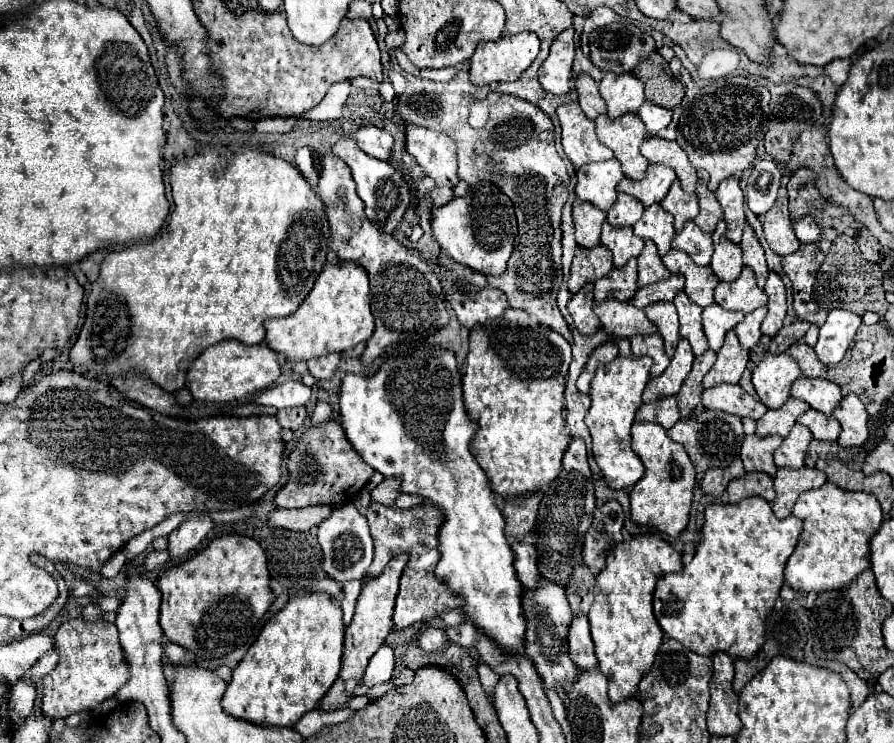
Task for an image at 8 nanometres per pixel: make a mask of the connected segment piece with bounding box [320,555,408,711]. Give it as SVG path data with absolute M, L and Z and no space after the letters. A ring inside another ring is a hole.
M396 555L386 569L378 575L378 577L368 577L366 581L362 581L362 593L358 597L356 603L356 613L352 623L346 627L346 637L344 637L344 655L342 655L342 669L338 673L338 679L334 681L334 685L330 687L330 691L326 693L326 697L320 701L320 709L322 711L330 711L342 703L346 703L352 693L354 687L360 683L366 663L370 661L370 657L382 647L386 635L390 633L390 629L394 627L392 623L392 613L394 613L394 601L396 601L396 593L398 593L398 581L400 575L404 571L408 563L408 555Z

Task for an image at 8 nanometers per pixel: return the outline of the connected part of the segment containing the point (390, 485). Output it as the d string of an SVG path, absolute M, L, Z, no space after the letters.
M386 477L376 489L370 491L372 501L382 503L382 505L386 505L386 507L392 507L392 505L394 505L394 499L396 499L398 493L400 493L400 483L402 483L400 477Z

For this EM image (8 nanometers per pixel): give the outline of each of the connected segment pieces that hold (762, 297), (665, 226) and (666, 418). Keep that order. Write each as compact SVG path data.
M744 267L740 277L730 283L720 281L714 291L714 299L724 309L736 309L744 313L750 313L768 303L768 297L764 289L756 285L756 277L750 267Z
M650 205L644 209L644 215L634 223L634 233L642 239L652 239L658 247L658 255L666 255L674 237L674 219L662 205Z
M662 397L652 403L642 403L634 421L652 421L660 423L664 429L670 429L680 419L676 397Z

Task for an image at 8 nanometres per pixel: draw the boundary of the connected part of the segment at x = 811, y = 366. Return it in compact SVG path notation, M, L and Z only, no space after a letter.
M804 341L794 343L794 345L788 349L788 353L798 361L800 369L802 369L802 375L806 375L806 377L822 377L822 375L824 375L826 367L822 367L822 365L818 363L818 359L816 359L816 355L814 355L814 349L812 349L810 345L806 345Z

